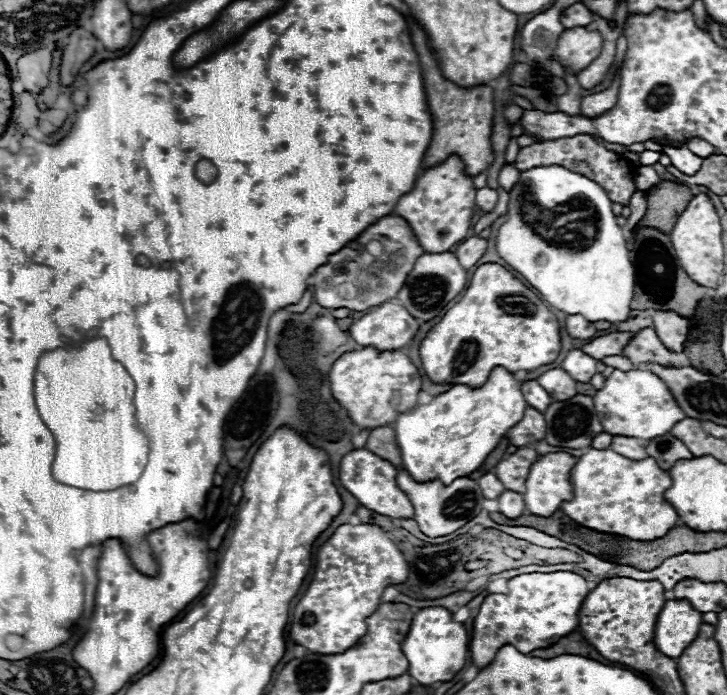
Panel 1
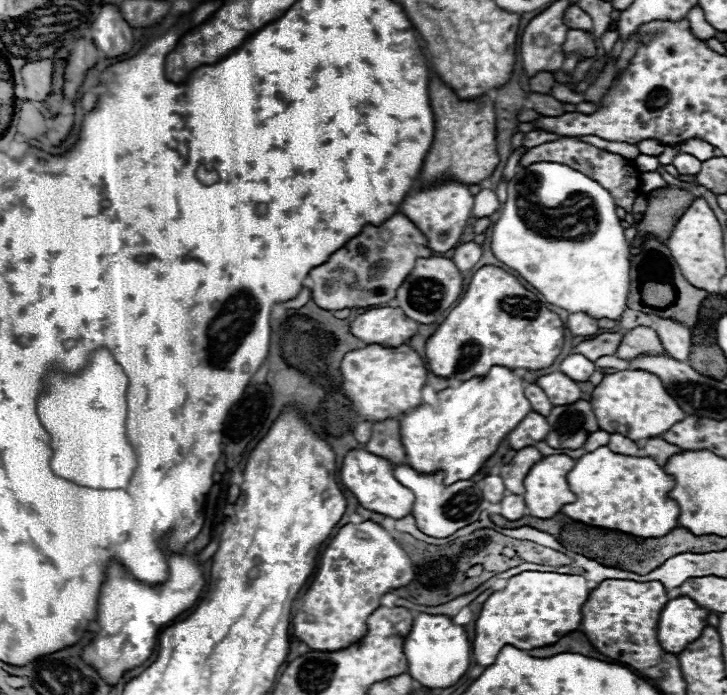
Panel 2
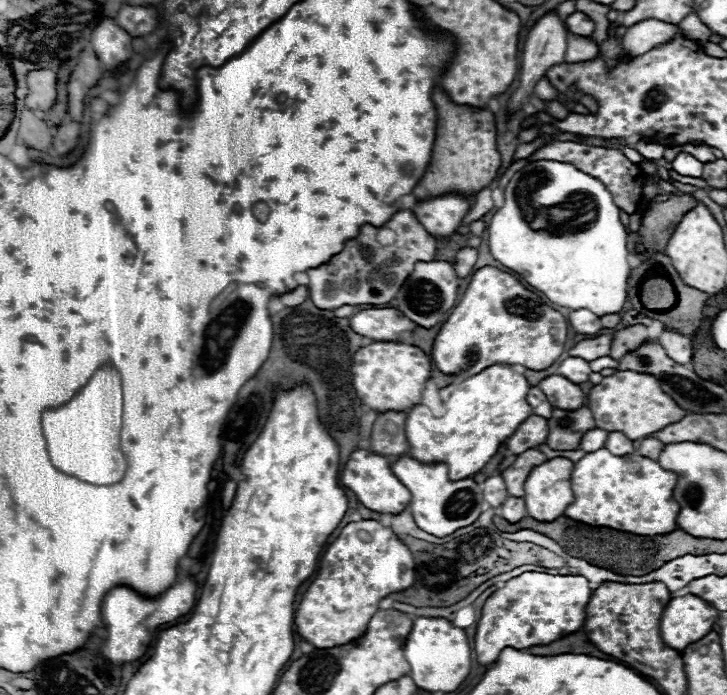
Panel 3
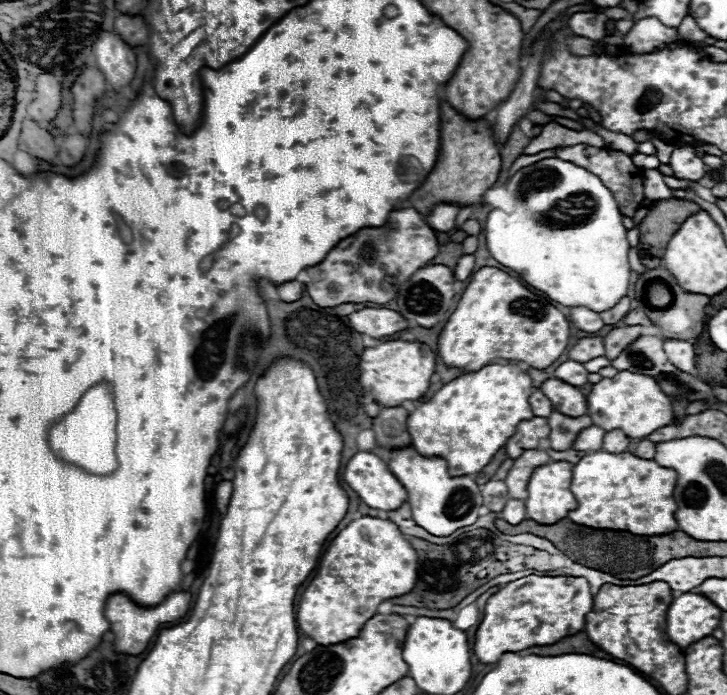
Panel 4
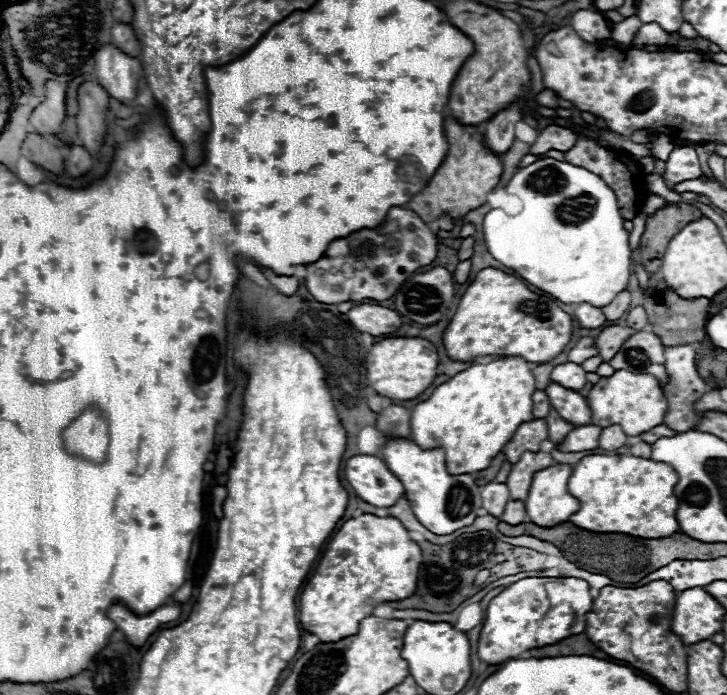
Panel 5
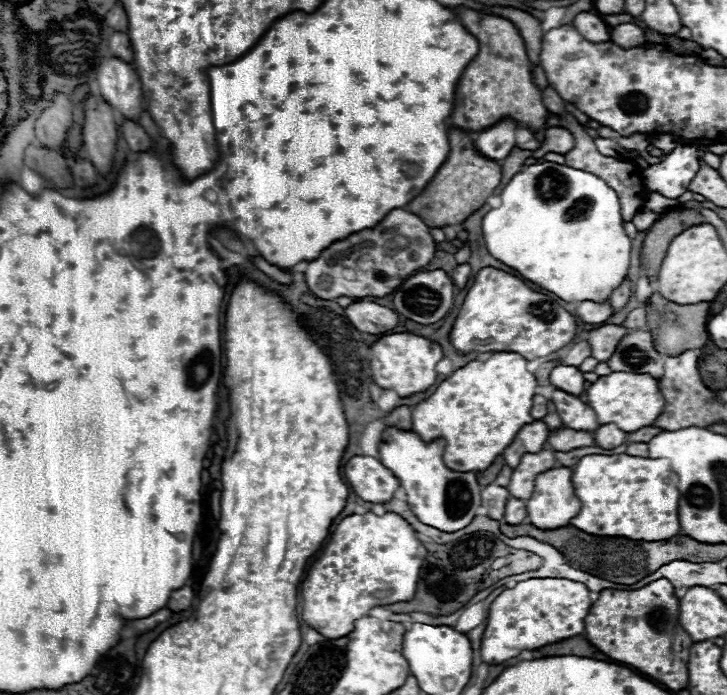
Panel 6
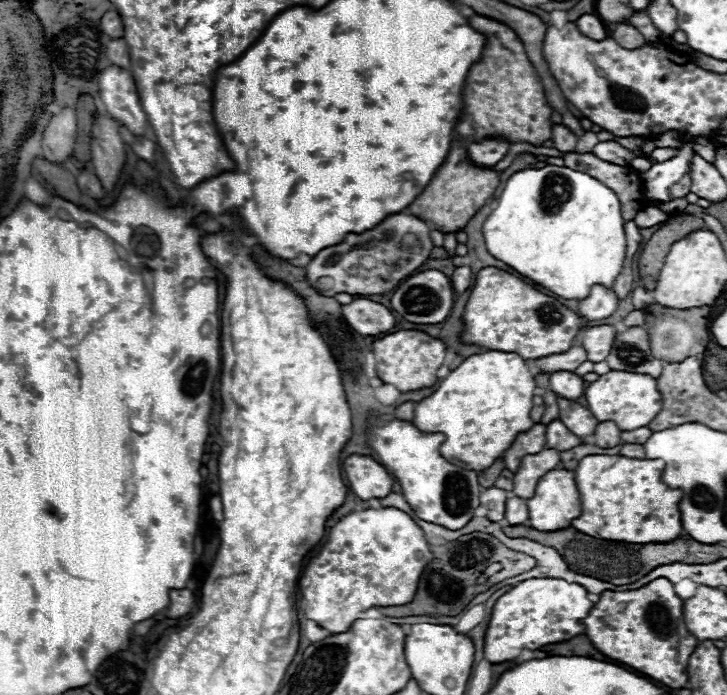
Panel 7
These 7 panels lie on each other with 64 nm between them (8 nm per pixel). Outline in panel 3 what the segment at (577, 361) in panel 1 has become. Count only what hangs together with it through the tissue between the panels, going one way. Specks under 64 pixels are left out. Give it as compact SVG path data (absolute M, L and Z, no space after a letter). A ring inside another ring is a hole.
M570 356L560 364L558 374L564 374L564 378L568 378L570 382L582 384L582 382L588 382L588 376L592 374L592 370L590 370L590 364L584 358Z

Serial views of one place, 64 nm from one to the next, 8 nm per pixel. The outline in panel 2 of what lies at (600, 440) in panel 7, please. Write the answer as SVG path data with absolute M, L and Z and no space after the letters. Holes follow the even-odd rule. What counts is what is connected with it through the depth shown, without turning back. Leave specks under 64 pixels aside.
M610 434L610 442L608 442L608 448L610 448L612 452L616 452L616 454L642 456L642 448L640 448L640 446L638 446L634 440L630 440L630 438L622 436L622 434Z

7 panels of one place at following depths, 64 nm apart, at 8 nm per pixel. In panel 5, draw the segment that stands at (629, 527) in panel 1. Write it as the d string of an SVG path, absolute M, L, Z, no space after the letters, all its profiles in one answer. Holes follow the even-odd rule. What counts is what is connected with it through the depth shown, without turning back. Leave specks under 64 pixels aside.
M632 454L584 456L578 464L574 464L574 470L568 482L570 494L580 502L580 508L576 514L570 516L570 522L576 522L576 526L584 526L584 530L622 532L622 534L632 534L640 538L666 538L668 534L674 534L676 530L680 530L676 520L676 510L678 510L678 498L674 496L676 482L678 482L678 474L672 470L672 466L664 462L654 462L654 460L638 458Z

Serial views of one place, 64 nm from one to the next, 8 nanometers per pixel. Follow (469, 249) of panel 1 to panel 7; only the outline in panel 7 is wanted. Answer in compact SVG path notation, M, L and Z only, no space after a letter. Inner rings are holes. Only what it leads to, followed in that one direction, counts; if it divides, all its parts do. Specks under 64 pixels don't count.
M460 266L460 268L454 270L454 274L452 274L450 280L452 280L454 290L456 290L458 294L462 294L462 292L470 286L470 282L472 282L472 272L470 272L468 266Z

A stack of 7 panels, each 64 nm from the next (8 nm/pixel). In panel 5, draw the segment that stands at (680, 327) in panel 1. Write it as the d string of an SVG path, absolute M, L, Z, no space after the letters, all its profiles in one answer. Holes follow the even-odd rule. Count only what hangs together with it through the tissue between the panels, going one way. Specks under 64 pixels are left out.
M690 344L666 348L666 370L670 384L664 386L668 398L668 414L664 424L676 432L694 426L702 412L694 412L692 404L706 392L706 384L696 370L696 352Z

